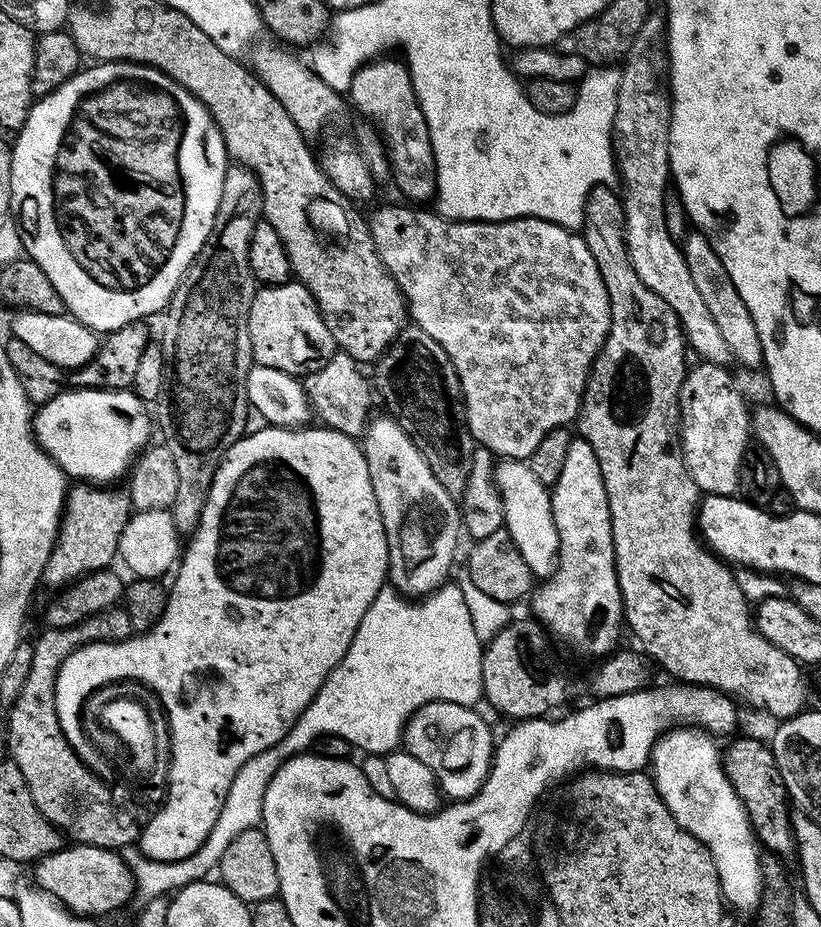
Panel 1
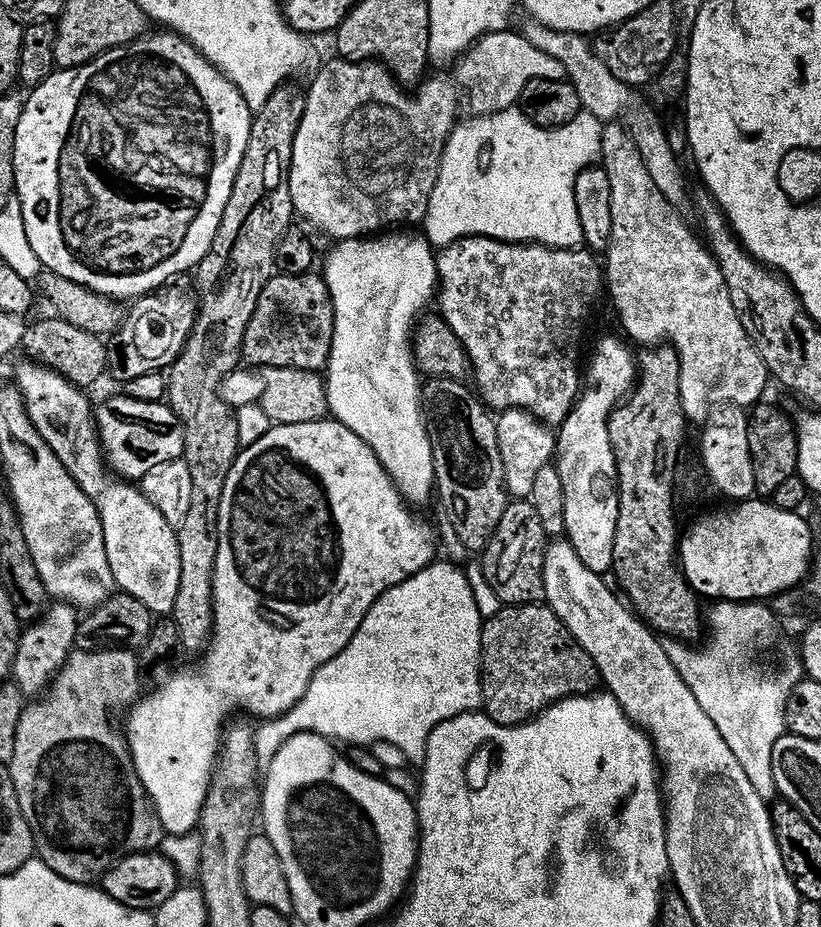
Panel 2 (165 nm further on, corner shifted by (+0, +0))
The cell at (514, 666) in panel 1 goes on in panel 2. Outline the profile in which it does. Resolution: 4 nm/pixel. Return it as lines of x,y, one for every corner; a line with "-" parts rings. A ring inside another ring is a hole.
547,603
506,604
480,625
482,711
499,724
523,724
567,696
597,691
600,671

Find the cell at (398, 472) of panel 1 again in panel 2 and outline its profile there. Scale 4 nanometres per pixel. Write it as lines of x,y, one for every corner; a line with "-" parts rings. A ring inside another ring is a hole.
388,230
371,238
336,240
333,245
322,269
332,299
332,345
326,365
328,411
374,450
409,505
424,504
434,496
434,466
420,407
422,376
412,359
412,333
438,288
433,245
416,230

